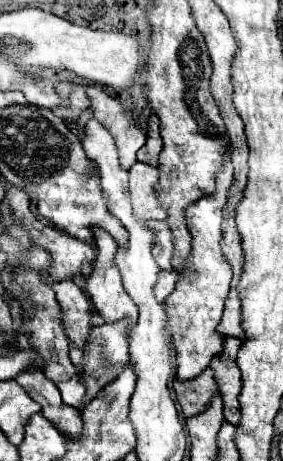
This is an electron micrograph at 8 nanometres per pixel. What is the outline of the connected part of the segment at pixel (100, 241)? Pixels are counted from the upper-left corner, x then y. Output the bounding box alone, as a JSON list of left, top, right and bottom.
[87,228,137,328]

